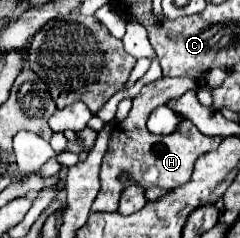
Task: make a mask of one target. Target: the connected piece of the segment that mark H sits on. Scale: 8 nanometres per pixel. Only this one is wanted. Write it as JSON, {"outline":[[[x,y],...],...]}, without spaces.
{"outline":[[[162,77],[162,79],[156,79],[152,83],[146,83],[140,89],[140,93],[134,97],[134,105],[132,105],[128,117],[112,129],[108,149],[104,153],[104,159],[102,159],[102,171],[100,171],[102,189],[94,201],[92,213],[116,211],[116,203],[118,203],[124,187],[126,187],[126,183],[120,183],[120,175],[126,175],[132,183],[136,183],[144,189],[154,187],[154,185],[165,190],[174,189],[174,187],[184,185],[190,179],[194,161],[202,153],[208,153],[220,145],[222,137],[206,137],[198,131],[198,127],[194,123],[190,123],[186,119],[180,123],[180,129],[172,135],[154,135],[146,129],[146,121],[148,121],[152,109],[164,105],[166,99],[180,97],[186,91],[196,89],[198,86],[199,82],[196,79]]]}

